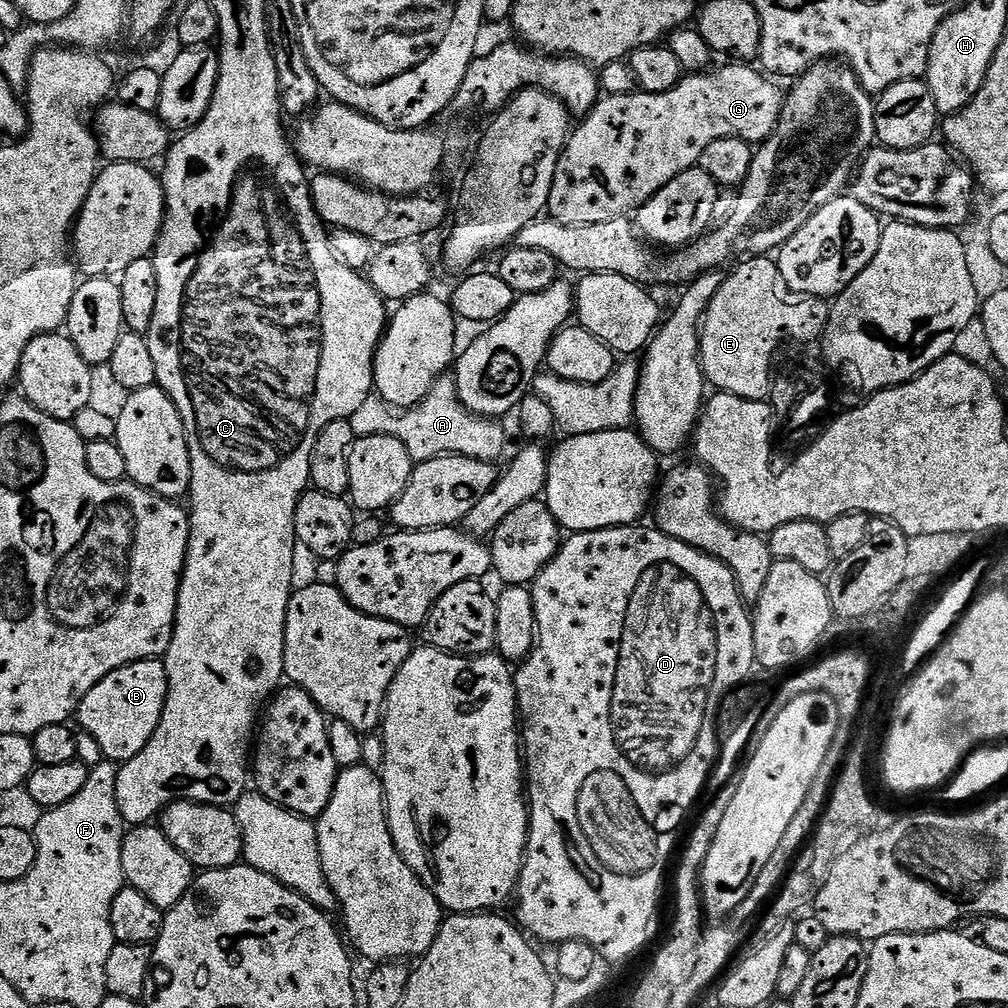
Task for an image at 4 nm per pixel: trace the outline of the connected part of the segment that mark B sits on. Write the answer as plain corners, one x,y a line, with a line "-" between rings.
159,659
135,660
124,668
114,670
86,694
80,703
79,727
102,746
105,761
123,762
142,754
146,742
154,734
162,718
168,697
168,675

